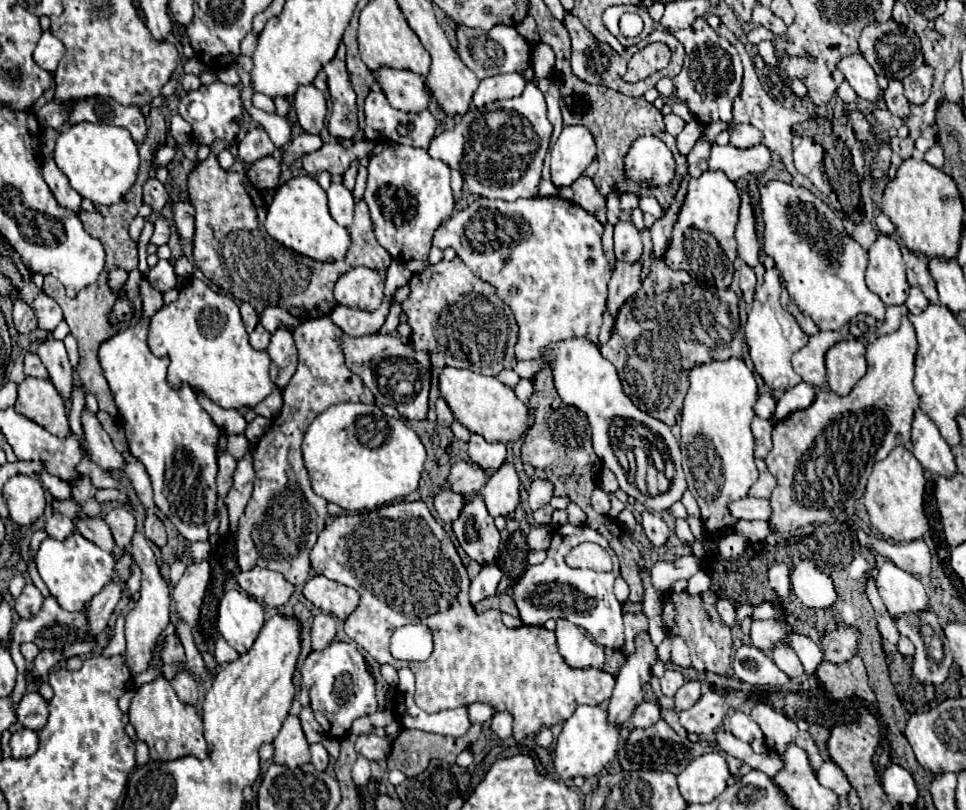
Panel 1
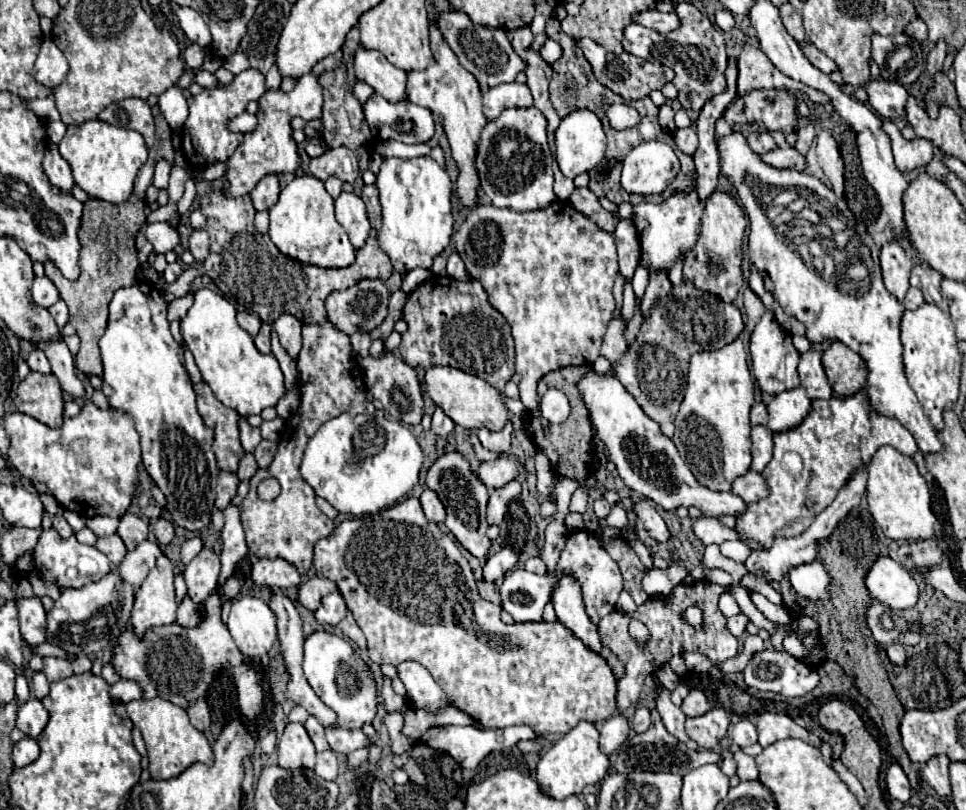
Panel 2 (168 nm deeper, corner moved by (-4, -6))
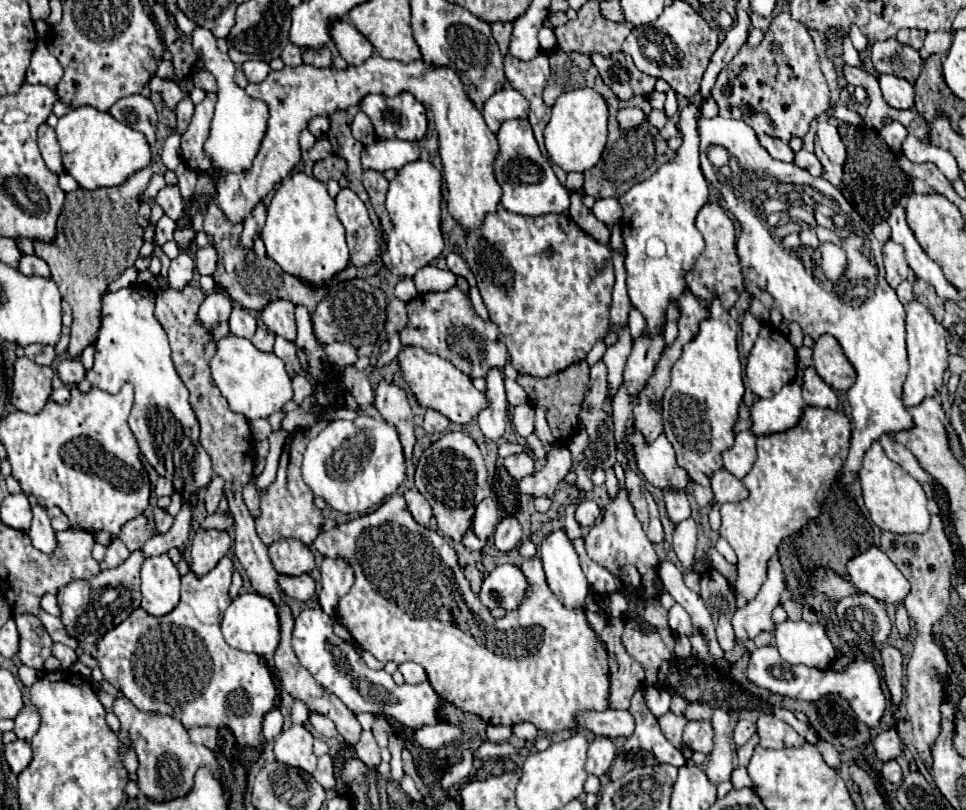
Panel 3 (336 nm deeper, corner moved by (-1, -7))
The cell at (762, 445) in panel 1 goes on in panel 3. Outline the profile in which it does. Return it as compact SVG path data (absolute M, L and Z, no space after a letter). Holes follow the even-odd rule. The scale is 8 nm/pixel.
M752 431L736 433L734 445L728 451L724 451L722 461L726 471L742 479L752 469L752 463L756 461L756 435L752 435Z

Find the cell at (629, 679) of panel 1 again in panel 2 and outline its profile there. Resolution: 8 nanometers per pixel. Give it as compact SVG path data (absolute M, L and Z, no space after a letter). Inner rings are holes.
M617 712L611 718L607 718L601 726L601 746L607 750L607 754L613 754L629 736L629 720L625 714Z

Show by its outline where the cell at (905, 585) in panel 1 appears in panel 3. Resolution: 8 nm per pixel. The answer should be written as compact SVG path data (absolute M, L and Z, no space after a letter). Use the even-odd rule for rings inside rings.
M868 547L864 553L846 563L850 581L858 591L872 595L882 603L900 605L910 591L908 579L878 547Z

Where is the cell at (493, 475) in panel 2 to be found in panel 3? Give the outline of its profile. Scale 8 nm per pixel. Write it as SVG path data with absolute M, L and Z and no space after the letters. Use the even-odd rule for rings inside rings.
M516 453L502 459L502 465L514 479L524 479L534 473L534 457L530 453Z

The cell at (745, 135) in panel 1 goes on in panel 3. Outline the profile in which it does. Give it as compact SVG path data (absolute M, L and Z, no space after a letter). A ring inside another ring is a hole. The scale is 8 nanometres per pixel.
M762 135L760 143L774 159L780 159L780 161L792 161L794 159L794 151L790 149L790 145L780 141L780 139L772 139L768 135Z

